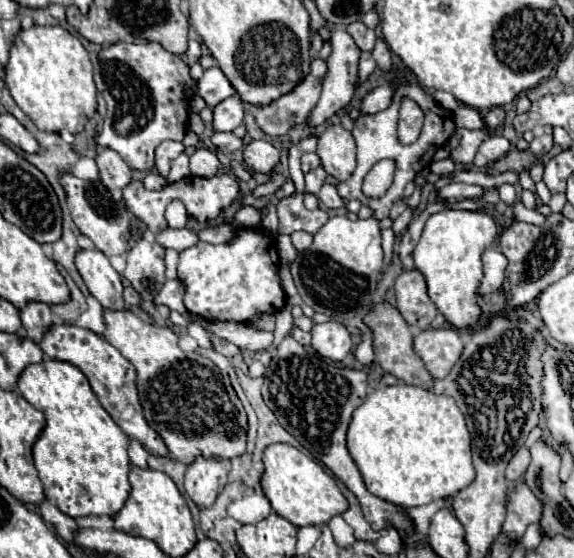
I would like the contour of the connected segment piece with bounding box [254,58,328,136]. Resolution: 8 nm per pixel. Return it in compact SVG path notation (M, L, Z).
M314 58L310 74L302 80L302 84L298 84L298 88L294 88L292 94L278 98L274 104L266 108L258 108L254 118L262 132L266 132L268 136L282 136L292 126L306 122L310 110L316 106L320 98L326 72L326 60Z

